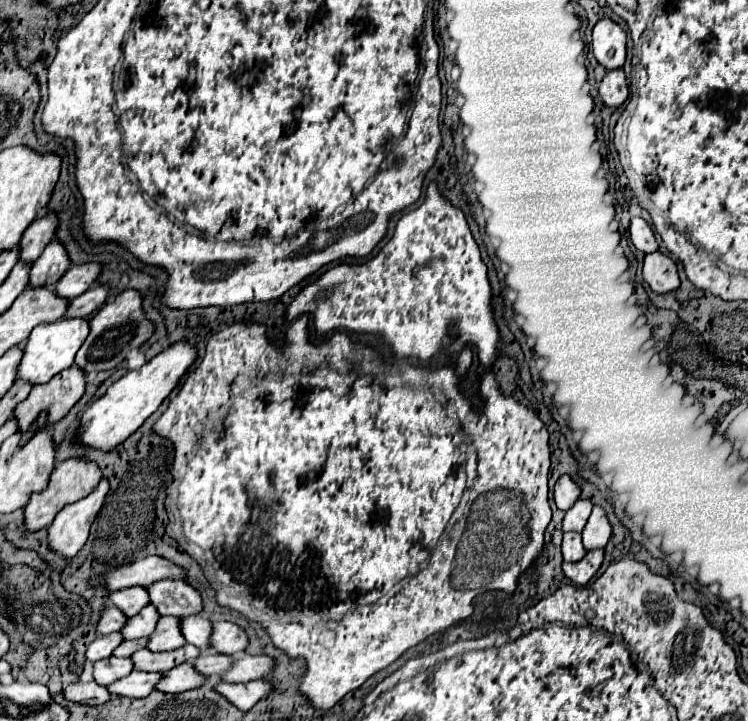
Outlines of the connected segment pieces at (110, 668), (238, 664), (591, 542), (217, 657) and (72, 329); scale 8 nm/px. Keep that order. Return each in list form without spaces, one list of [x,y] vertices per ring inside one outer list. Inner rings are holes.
[[[110,656],[110,658],[104,658],[104,660],[98,660],[94,664],[94,680],[98,684],[112,684],[124,676],[128,676],[130,672],[134,670],[132,666],[132,658],[116,658],[116,656]]]
[[[236,654],[234,666],[222,676],[222,680],[236,682],[236,684],[260,680],[260,678],[268,676],[270,672],[274,672],[274,666],[276,666],[276,658],[266,656],[266,654],[258,654],[258,656]]]
[[[594,506],[586,528],[582,530],[582,538],[584,538],[584,548],[586,550],[596,550],[596,548],[604,548],[610,540],[612,534],[612,526],[606,518],[606,510],[602,506]]]
[[[204,652],[196,658],[194,666],[198,672],[206,674],[208,678],[214,676],[214,674],[224,674],[224,670],[228,668],[228,664],[232,664],[232,656],[228,654],[210,654],[210,652]]]
[[[58,318],[58,322],[48,322],[44,326],[36,326],[32,330],[26,348],[24,348],[24,358],[18,366],[18,378],[28,380],[32,384],[44,384],[58,372],[70,368],[74,364],[74,356],[84,344],[84,338],[88,338],[90,322],[86,318]]]

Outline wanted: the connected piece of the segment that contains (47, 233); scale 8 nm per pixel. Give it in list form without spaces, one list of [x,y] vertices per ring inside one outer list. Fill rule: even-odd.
[[[44,214],[40,218],[36,218],[28,230],[24,232],[22,240],[20,240],[20,252],[22,252],[22,260],[34,262],[42,252],[44,246],[56,236],[56,214]]]

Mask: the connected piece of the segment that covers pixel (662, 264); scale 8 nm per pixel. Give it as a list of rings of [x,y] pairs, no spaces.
[[[662,252],[646,254],[646,258],[644,258],[644,280],[658,294],[666,294],[666,292],[676,290],[680,286],[680,278],[678,278],[674,260],[664,256]]]

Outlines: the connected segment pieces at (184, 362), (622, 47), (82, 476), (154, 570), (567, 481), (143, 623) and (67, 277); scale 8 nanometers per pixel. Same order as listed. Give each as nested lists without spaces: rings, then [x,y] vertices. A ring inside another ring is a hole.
[[[180,340],[156,354],[152,360],[148,360],[144,366],[136,370],[128,370],[120,380],[116,380],[102,398],[98,398],[82,416],[82,426],[78,432],[78,440],[82,444],[112,450],[120,442],[124,442],[132,432],[136,432],[144,420],[158,410],[162,400],[178,386],[178,380],[186,374],[186,370],[194,364],[198,358],[198,348],[188,342]]]
[[[602,18],[592,30],[592,48],[606,70],[620,68],[626,60],[626,34],[614,20]]]
[[[74,456],[74,458],[68,458],[68,460],[60,462],[56,466],[56,470],[52,472],[52,476],[50,476],[48,488],[30,496],[30,502],[26,504],[26,512],[24,512],[24,516],[26,516],[26,528],[30,532],[34,532],[34,530],[40,530],[40,528],[50,526],[52,520],[54,520],[54,516],[66,504],[76,502],[76,500],[88,496],[94,490],[94,486],[100,482],[100,478],[102,478],[102,472],[96,466],[96,462],[92,462],[92,460],[84,458],[84,456]]]
[[[146,556],[128,566],[112,570],[104,576],[106,588],[110,592],[130,588],[130,586],[148,586],[148,582],[158,582],[160,578],[184,578],[186,570],[168,558],[162,556]]]
[[[560,476],[554,486],[554,502],[560,510],[568,510],[574,506],[574,502],[580,498],[580,486],[568,476]]]
[[[146,606],[140,614],[136,614],[134,618],[128,620],[128,624],[122,630],[124,640],[142,638],[142,636],[150,636],[152,634],[152,630],[156,628],[156,622],[160,620],[160,612],[154,610],[154,608],[156,606]]]
[[[84,262],[84,266],[70,266],[66,274],[56,284],[56,294],[62,298],[76,298],[88,288],[96,284],[96,278],[100,276],[102,266],[96,266],[96,262]]]

